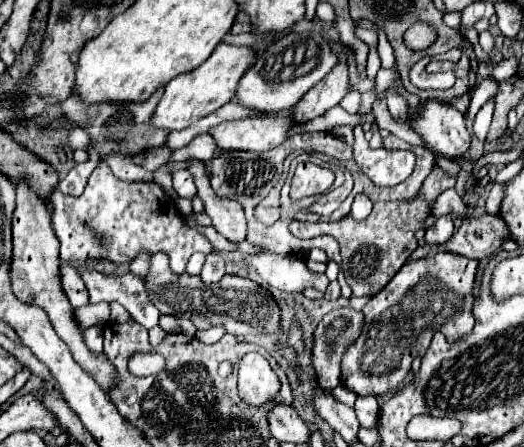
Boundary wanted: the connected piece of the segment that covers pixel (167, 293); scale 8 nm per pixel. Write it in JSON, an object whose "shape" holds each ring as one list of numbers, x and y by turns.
{"shape":[[155,253,151,257,151,267,149,267,149,273,143,277,143,283,147,287,149,301,161,311,161,315,173,315,177,319,191,319,195,327,201,331,223,325,227,333,237,335,237,337,263,335,263,333,277,335,281,311,273,295,251,279,237,277,237,275,225,275,219,283,205,285,201,283,201,277,197,275,171,273,169,257,165,257,165,253]]}

